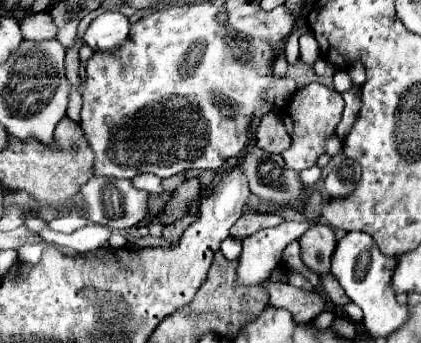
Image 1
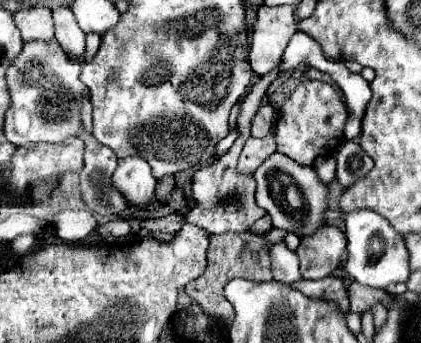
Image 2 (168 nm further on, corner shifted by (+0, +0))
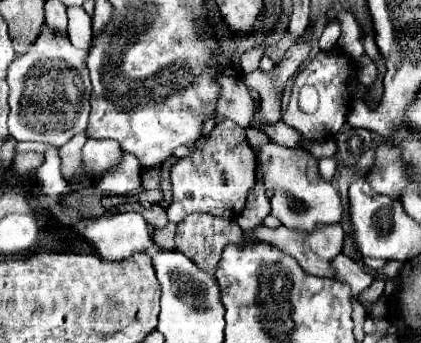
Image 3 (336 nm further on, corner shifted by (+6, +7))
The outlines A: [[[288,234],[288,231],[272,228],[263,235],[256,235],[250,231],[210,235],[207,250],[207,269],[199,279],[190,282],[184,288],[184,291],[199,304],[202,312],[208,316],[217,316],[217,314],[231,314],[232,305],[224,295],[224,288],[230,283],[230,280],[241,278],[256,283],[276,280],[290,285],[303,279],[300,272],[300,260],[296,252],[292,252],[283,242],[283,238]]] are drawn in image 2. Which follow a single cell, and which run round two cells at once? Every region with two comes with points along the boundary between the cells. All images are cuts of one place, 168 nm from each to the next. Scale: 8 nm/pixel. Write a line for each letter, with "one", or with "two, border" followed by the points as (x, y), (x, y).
A: two, border (282, 241), (275, 243), (269, 249), (269, 266), (274, 279)

